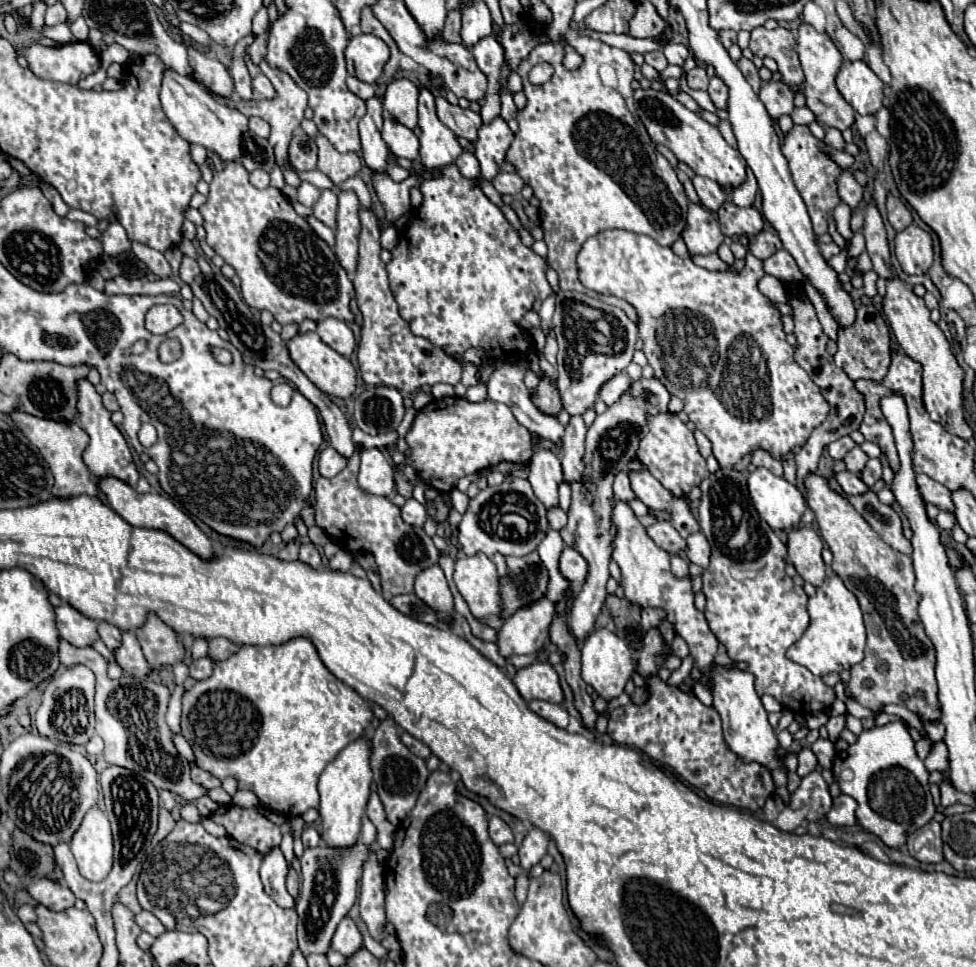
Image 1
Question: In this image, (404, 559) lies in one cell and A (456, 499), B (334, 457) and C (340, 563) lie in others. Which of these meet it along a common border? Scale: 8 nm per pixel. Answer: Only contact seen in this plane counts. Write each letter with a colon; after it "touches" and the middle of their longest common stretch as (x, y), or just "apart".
A: apart
B: touches (337, 473)
C: touches (347, 550)

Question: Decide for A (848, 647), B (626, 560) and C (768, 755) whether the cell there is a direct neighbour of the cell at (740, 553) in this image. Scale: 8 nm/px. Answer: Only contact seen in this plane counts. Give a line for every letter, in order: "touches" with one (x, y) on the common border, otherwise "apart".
A: touches (797, 640)
B: touches (709, 627)
C: touches (754, 682)

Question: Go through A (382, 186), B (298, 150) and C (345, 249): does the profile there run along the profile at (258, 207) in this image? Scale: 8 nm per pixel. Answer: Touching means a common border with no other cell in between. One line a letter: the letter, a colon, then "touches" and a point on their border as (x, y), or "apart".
A: apart
B: apart
C: touches (340, 262)

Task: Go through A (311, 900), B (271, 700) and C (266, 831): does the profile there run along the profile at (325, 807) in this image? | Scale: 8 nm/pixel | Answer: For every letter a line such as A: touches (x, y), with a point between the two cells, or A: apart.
A: touches (339, 847)
B: touches (328, 764)
C: apart

